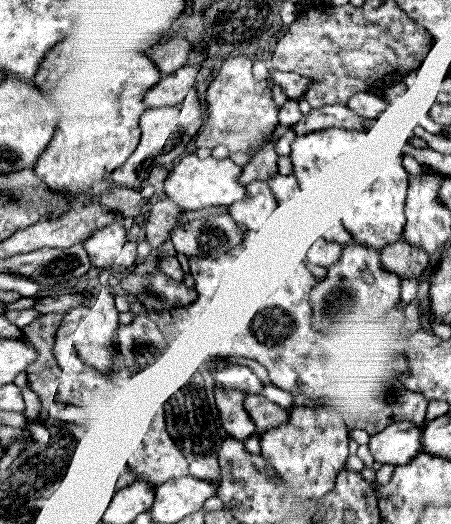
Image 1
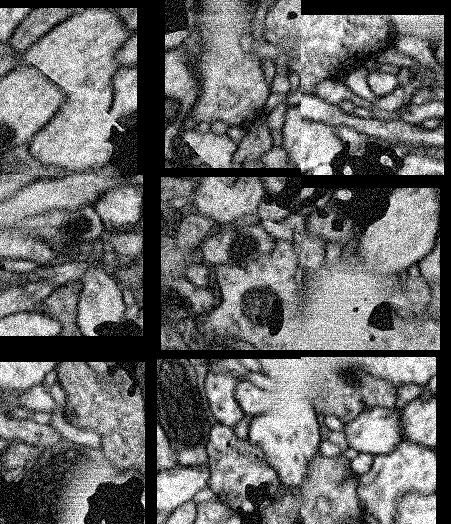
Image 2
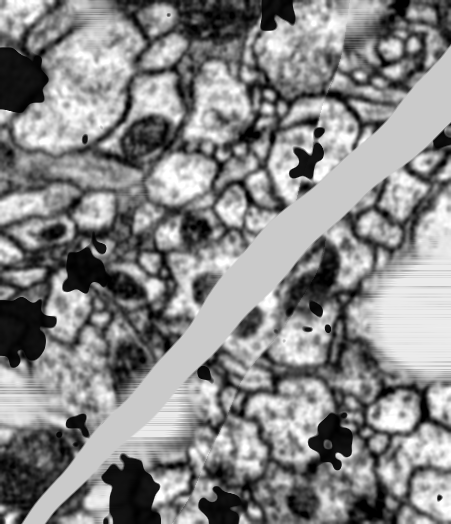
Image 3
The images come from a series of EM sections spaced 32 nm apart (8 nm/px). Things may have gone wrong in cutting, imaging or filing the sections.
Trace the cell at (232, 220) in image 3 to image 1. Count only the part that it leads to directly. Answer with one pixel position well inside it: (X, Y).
(254, 214)

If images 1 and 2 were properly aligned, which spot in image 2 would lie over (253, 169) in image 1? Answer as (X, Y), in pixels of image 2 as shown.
(248, 143)

